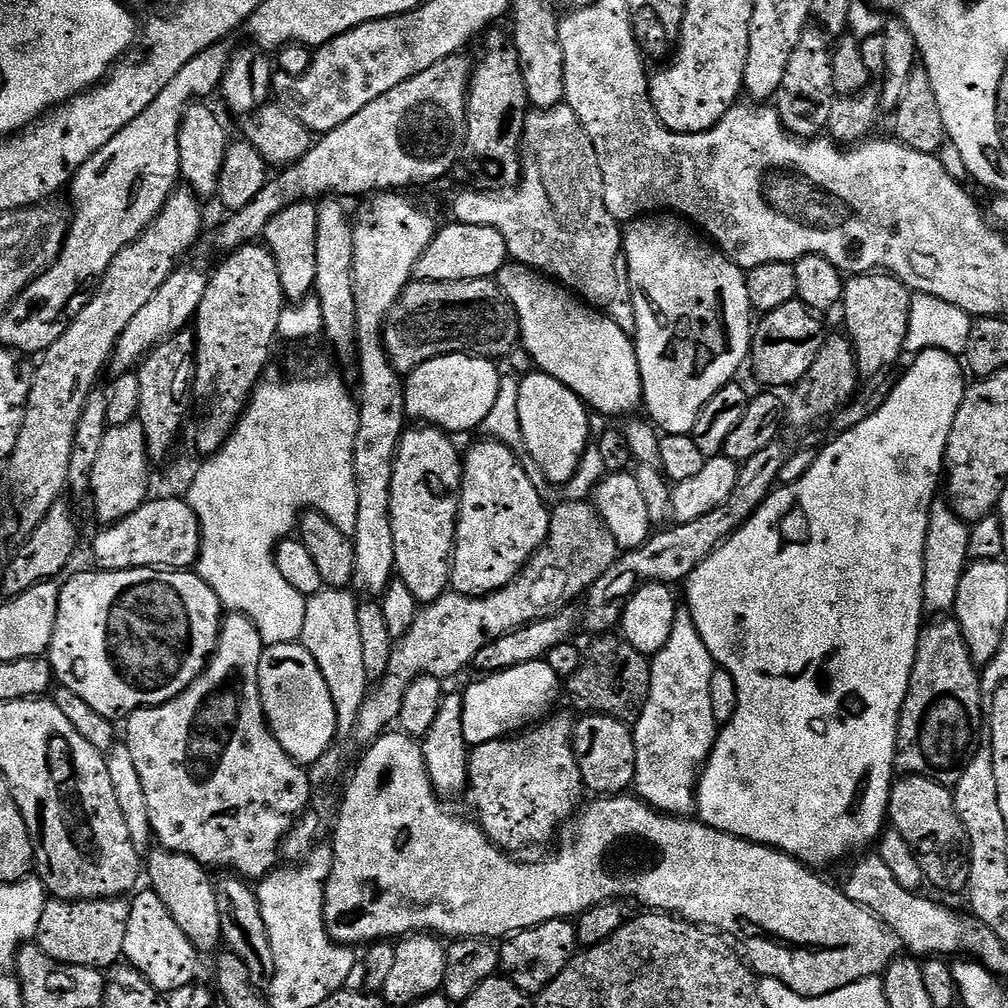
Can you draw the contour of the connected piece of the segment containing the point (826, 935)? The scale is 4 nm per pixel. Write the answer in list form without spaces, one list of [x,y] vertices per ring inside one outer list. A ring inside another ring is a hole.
[[[389,730],[383,736],[378,737],[365,752],[368,753],[361,758],[360,765],[357,766],[356,773],[353,774],[352,781],[349,782],[348,789],[344,792],[344,801],[340,804],[340,821],[336,824],[336,833],[330,837],[333,848],[333,868],[325,888],[324,920],[329,934],[339,944],[349,946],[364,944],[363,946],[368,946],[373,942],[383,941],[385,938],[403,938],[409,934],[424,933],[435,934],[441,938],[483,938],[495,941],[496,936],[507,938],[514,932],[521,932],[527,928],[545,924],[547,920],[576,918],[579,917],[580,913],[590,910],[595,904],[604,904],[613,898],[633,896],[638,903],[645,904],[645,909],[675,914],[682,920],[689,920],[692,924],[719,930],[731,937],[733,941],[741,940],[744,943],[745,949],[743,948],[743,951],[746,956],[746,951],[748,951],[749,957],[747,956],[747,959],[750,961],[751,967],[761,977],[769,976],[775,980],[781,980],[783,984],[790,986],[790,990],[794,990],[800,996],[825,996],[834,990],[842,990],[842,986],[850,986],[867,976],[880,976],[887,972],[893,960],[901,955],[900,939],[870,909],[858,906],[858,902],[850,899],[837,885],[835,888],[834,885],[827,884],[820,877],[820,874],[813,871],[809,865],[801,864],[787,852],[779,852],[778,849],[770,848],[767,844],[739,840],[736,836],[714,830],[699,819],[669,816],[663,812],[657,812],[656,809],[651,808],[635,795],[617,794],[607,798],[593,799],[596,801],[588,809],[585,807],[575,821],[575,824],[577,823],[576,837],[566,841],[564,848],[558,849],[553,856],[546,857],[541,864],[519,864],[518,861],[508,857],[511,855],[505,854],[489,840],[479,823],[473,822],[471,819],[469,819],[470,821],[463,820],[462,817],[455,816],[450,809],[440,805],[443,804],[441,797],[436,795],[434,786],[430,782],[430,774],[426,770],[424,749],[413,737],[405,736],[399,730]],[[636,844],[648,848],[648,864],[642,865],[637,872]]]

